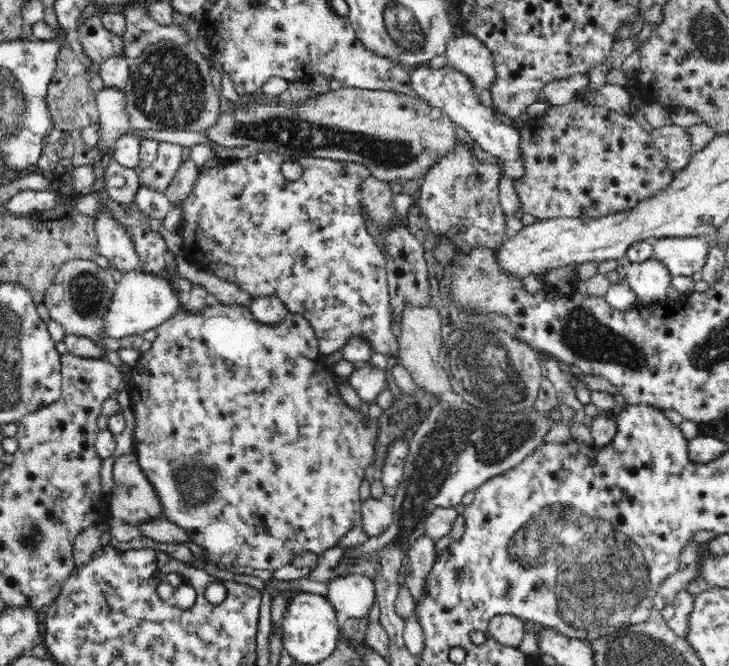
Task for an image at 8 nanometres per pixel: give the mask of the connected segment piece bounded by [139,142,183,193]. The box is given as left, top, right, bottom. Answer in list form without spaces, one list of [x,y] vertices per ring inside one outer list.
[[[175,143],[161,144],[157,158],[151,166],[144,168],[139,182],[151,190],[164,193],[177,174],[183,158],[183,147]]]

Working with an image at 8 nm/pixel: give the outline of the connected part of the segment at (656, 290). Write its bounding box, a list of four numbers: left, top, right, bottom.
[622,259,673,304]

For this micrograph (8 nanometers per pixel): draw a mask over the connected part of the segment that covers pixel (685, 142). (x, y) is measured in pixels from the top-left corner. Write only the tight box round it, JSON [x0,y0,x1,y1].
[649,124,693,172]

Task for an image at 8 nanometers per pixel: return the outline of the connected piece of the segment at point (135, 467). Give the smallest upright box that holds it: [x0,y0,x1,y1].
[108,451,164,524]

